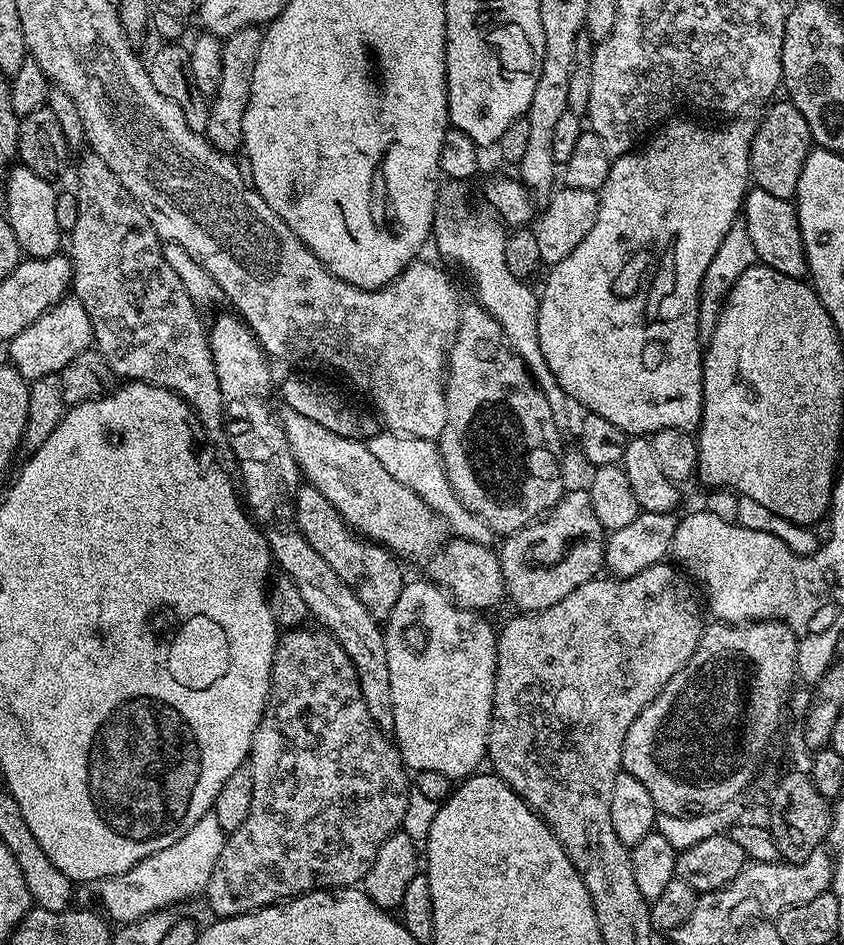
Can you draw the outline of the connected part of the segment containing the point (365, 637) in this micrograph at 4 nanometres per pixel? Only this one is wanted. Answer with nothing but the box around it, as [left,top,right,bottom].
[267,528,394,734]

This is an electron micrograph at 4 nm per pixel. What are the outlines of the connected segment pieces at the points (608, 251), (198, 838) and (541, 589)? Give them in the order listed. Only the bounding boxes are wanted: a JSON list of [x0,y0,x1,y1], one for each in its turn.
[[538,118,756,438],[98,811,226,924],[498,488,606,613]]

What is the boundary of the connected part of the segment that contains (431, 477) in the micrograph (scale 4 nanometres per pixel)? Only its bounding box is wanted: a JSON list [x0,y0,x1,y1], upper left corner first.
[370,430,493,545]

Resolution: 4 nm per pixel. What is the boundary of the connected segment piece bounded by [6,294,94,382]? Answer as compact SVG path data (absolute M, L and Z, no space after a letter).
M68 294L52 308L46 309L30 326L26 326L22 334L7 341L7 359L25 380L31 382L43 376L57 375L66 362L70 362L70 358L78 358L78 354L93 347L93 344L90 314L86 314L86 306L82 306L75 295Z

